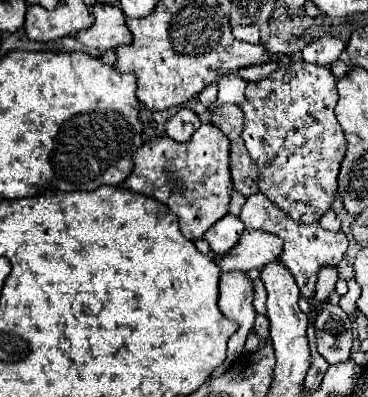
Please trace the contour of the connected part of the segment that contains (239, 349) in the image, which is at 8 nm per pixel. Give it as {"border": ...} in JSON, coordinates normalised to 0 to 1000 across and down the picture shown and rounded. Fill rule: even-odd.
{"border":[[[617,685],[601,690],[595,705],[595,781],[611,801],[649,816],[644,836],[622,851],[617,902],[587,927],[576,947],[609,942],[660,892],[666,856],[682,836],[693,811],[693,776],[688,776],[688,710],[660,685]]]}

